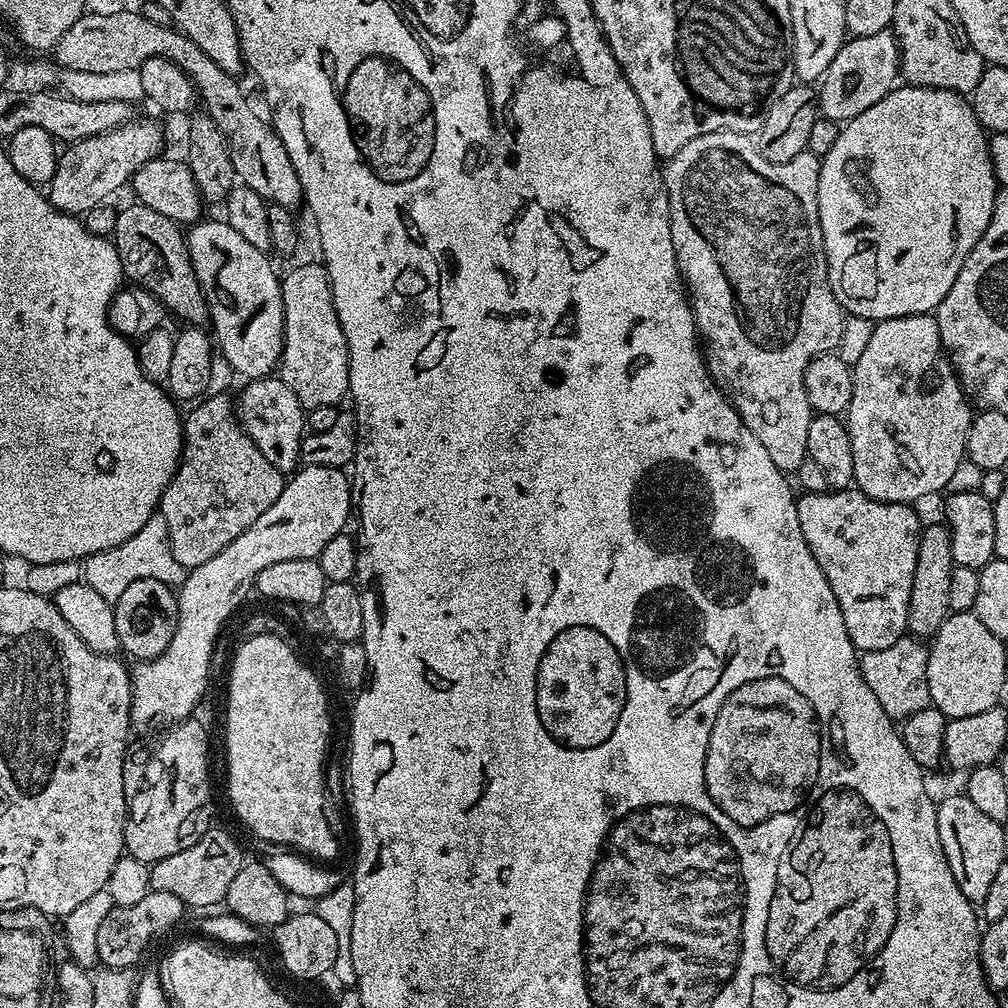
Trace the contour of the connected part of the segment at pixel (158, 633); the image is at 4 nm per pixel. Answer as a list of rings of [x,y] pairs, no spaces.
[[[138,578],[118,598],[112,609],[114,626],[120,639],[120,647],[129,652],[133,661],[153,660],[158,658],[170,646],[170,638],[174,638],[174,630],[180,617],[180,601],[171,587],[154,578]]]

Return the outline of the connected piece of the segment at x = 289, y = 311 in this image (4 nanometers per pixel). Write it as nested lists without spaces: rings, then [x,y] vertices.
[[[320,262],[300,264],[288,273],[283,273],[280,289],[284,307],[284,349],[278,365],[278,379],[286,382],[286,386],[290,386],[294,394],[298,394],[298,402],[305,410],[318,406],[337,406],[343,396],[345,399],[349,395],[350,366],[346,334],[342,330],[342,322],[338,322],[338,310],[334,310],[334,294],[330,286],[328,269]]]

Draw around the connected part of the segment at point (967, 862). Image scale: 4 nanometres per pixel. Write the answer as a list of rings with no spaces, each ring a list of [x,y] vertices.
[[[963,794],[948,796],[942,799],[936,806],[936,817],[938,818],[938,838],[942,838],[942,850],[946,854],[946,862],[950,862],[950,874],[954,874],[954,882],[958,882],[958,890],[966,894],[966,898],[973,906],[983,905],[986,894],[990,894],[990,885],[997,871],[1006,862],[1004,856],[1004,827],[1001,821],[982,814],[974,802]]]

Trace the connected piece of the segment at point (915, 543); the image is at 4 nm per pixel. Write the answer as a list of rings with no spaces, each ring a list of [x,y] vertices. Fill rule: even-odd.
[[[859,490],[804,492],[797,499],[796,509],[806,546],[810,546],[810,554],[814,554],[818,566],[822,566],[822,574],[826,574],[826,582],[830,582],[834,598],[838,598],[842,618],[846,622],[846,634],[850,634],[850,642],[857,653],[894,646],[894,642],[908,632],[910,586],[914,582],[922,531],[920,516],[915,512],[917,509],[910,504],[878,502]]]

